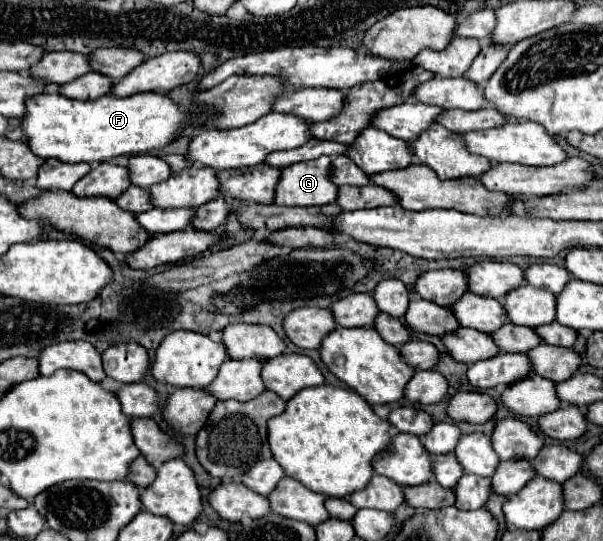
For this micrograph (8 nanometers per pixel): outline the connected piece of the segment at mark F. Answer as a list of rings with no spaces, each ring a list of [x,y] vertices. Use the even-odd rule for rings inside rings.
[[[45,92],[25,100],[25,116],[19,128],[33,154],[75,164],[105,162],[115,156],[133,156],[151,148],[163,148],[189,122],[191,114],[181,112],[165,94],[149,92],[127,98],[105,94],[105,98],[81,102],[67,100],[57,92]]]

